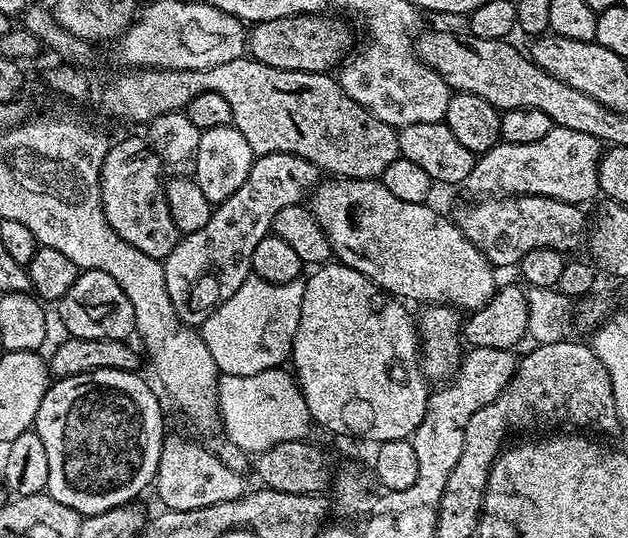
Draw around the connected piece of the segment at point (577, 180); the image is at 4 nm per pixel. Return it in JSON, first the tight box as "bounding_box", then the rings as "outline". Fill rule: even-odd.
{"bounding_box":[463,126,603,204],"outline":[[[554,126],[547,136],[543,136],[543,140],[535,140],[532,144],[498,142],[486,154],[478,157],[471,176],[467,176],[463,186],[477,194],[473,196],[534,194],[574,204],[592,203],[601,188],[599,164],[602,153],[603,144],[595,136]]]}

